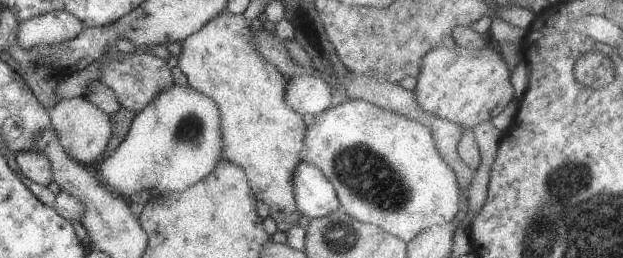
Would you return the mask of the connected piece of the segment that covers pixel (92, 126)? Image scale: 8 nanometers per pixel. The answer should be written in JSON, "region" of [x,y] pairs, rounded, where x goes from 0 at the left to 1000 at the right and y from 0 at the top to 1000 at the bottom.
{"region":[[[132,368],[88,395],[77,426],[77,450],[93,550],[114,616],[140,636],[159,628],[178,531],[177,469],[170,438]]]}

